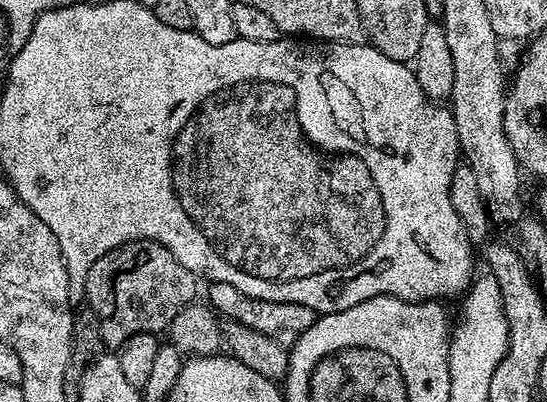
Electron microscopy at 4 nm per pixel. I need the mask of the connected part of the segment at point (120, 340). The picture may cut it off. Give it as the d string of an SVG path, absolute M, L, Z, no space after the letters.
M132 240L106 253L90 266L82 291L88 295L87 307L100 320L100 342L105 349L118 350L134 334L163 333L172 325L172 317L184 305L193 303L197 277L166 246L153 240Z

